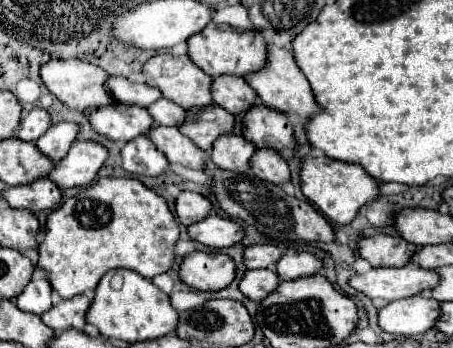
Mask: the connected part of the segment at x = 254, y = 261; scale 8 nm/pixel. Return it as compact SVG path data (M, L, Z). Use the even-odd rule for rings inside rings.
M252 245L244 251L244 263L248 269L274 267L282 257L282 249L276 245Z

